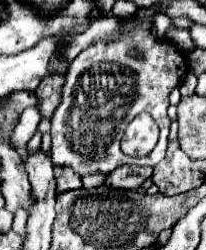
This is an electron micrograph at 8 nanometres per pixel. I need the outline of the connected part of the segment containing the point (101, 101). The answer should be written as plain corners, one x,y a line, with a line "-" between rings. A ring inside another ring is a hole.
136,24
130,32
112,44
98,42
80,52
64,76
60,108
52,114
52,164
68,166
76,174
112,172
124,164
156,166
166,154
170,120
166,116
168,94
186,76
186,56
168,40
162,40
150,26
-
140,112
148,112
160,128
160,138
154,150
146,156
126,156
120,150
122,128

